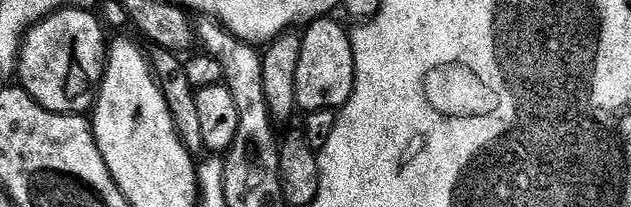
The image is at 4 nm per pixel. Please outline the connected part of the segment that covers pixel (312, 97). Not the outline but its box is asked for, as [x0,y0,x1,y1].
[295,18,355,113]

